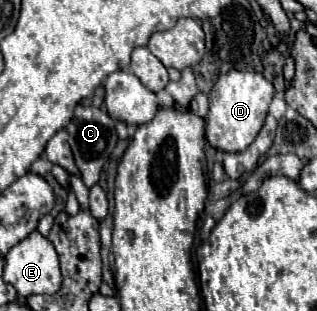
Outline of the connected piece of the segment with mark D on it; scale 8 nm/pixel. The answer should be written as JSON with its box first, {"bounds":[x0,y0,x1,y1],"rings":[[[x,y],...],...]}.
{"bounds":[207,71,273,153],"rings":[[[229,71],[221,75],[209,91],[209,115],[207,121],[207,143],[223,153],[245,151],[257,137],[267,117],[267,107],[273,99],[273,85],[253,71]]]}

